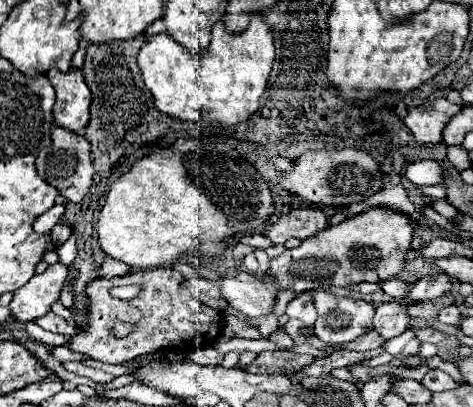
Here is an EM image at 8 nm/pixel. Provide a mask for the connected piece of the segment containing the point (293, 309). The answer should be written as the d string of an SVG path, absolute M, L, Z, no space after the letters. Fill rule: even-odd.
M308 291L308 293L296 295L296 297L288 303L286 315L288 315L288 317L294 317L294 319L300 319L302 325L306 325L306 327L314 325L314 321L316 321L316 309L314 309L314 305L312 305L312 293Z

